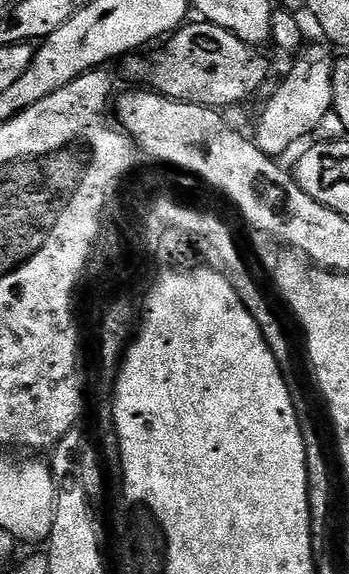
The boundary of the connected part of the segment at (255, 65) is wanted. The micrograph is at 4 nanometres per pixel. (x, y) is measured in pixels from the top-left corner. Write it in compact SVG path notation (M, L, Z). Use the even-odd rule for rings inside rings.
M199 22L200 24L185 23L172 33L168 44L161 52L153 54L149 60L143 60L143 55L133 54L123 61L124 72L132 80L141 80L141 85L147 86L151 91L160 93L170 100L181 100L187 104L197 104L207 108L225 110L231 104L240 104L248 100L264 84L268 76L268 60L263 56L259 47L242 42L230 30L222 30L222 26Z

